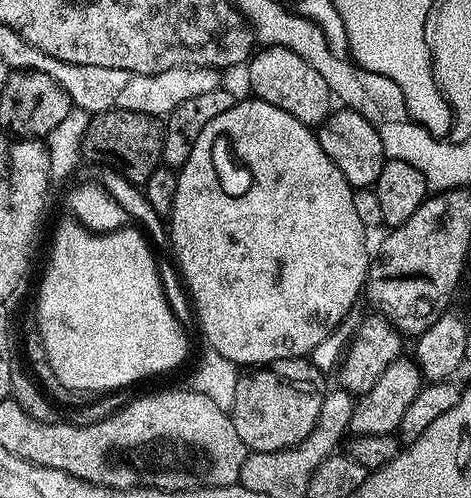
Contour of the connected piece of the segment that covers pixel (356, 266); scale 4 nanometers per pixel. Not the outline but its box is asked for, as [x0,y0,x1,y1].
[167,98,371,366]

